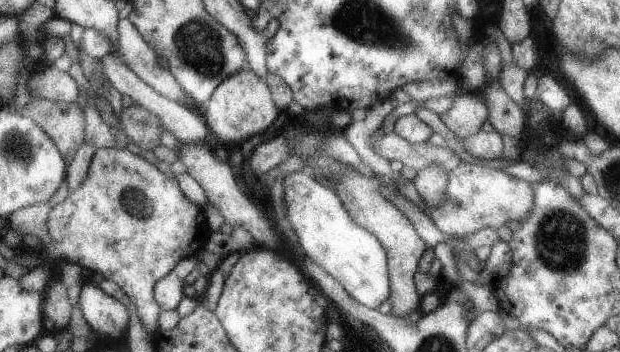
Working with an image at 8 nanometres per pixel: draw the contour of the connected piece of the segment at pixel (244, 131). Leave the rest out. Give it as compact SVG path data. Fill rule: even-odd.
M250 67L230 76L202 110L214 130L216 144L223 147L247 141L265 132L277 120L280 112L266 80Z

